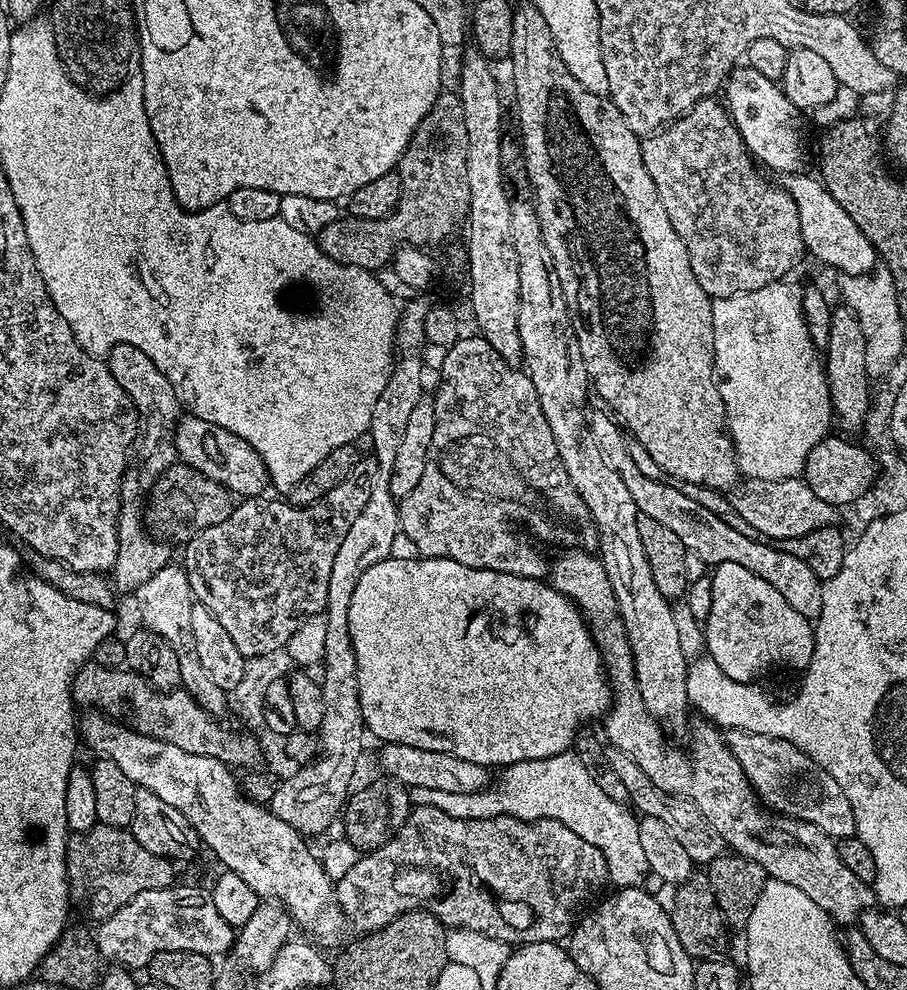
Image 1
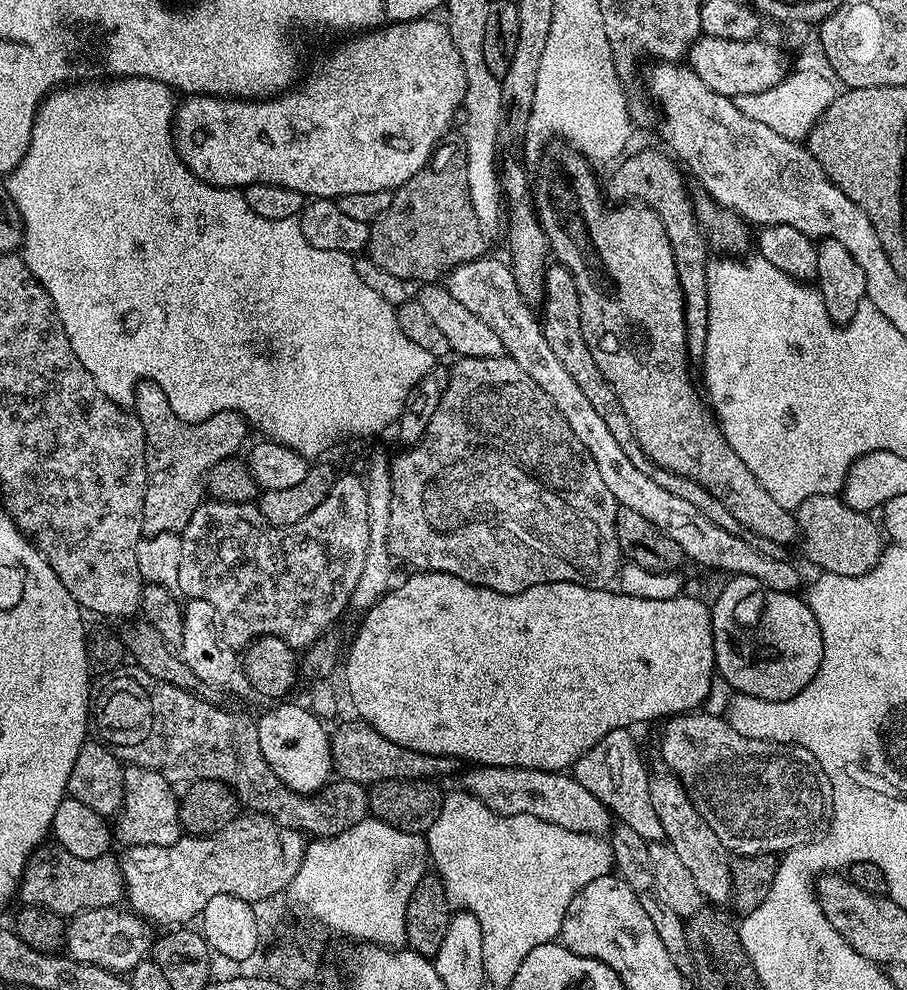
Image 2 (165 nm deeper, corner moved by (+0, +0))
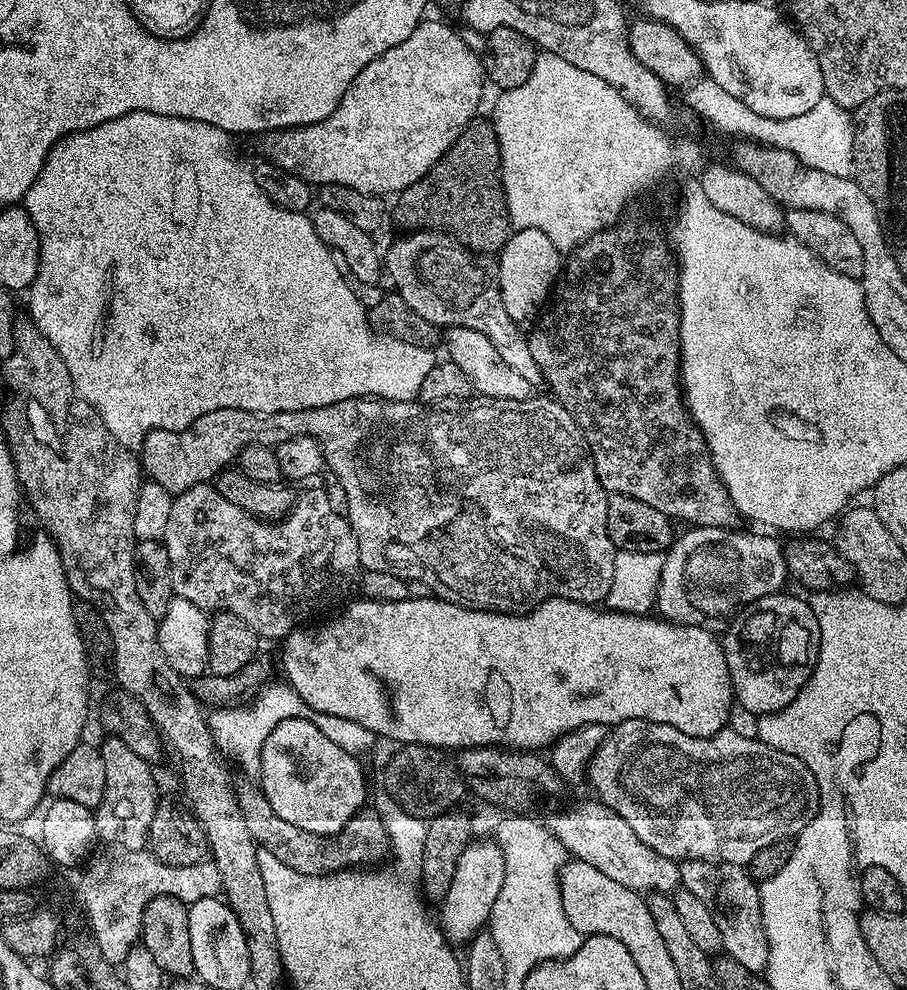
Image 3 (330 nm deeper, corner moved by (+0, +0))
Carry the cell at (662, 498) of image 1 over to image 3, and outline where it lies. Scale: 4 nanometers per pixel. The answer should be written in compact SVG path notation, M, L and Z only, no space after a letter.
M412 230L401 240L396 240L389 246L388 252L383 253L382 264L386 269L386 276L392 279L391 286L394 292L406 300L411 309L416 310L422 318L441 329L469 328L478 330L478 334L486 334L490 338L494 350L502 357L502 362L510 366L522 378L526 378L534 386L541 383L542 377L538 370L538 362L530 355L530 346L525 329L515 324L506 314L506 306L502 306L502 294L500 293L500 277L498 275L498 264L491 255L472 252L466 245L440 230Z

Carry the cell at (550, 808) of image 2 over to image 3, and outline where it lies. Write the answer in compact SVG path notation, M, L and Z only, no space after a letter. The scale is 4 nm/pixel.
M589 798L585 804L554 813L546 820L546 827L558 838L569 857L590 862L590 866L602 870L606 878L614 878L621 886L641 894L672 894L681 887L680 864L650 850L650 846L630 830L624 818L595 799Z

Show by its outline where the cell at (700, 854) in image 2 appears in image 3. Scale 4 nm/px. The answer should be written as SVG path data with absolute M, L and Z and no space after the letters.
M686 860L680 864L683 891L696 895L714 914L722 933L722 952L757 974L768 967L768 939L762 922L760 885L739 864L717 864L711 860Z

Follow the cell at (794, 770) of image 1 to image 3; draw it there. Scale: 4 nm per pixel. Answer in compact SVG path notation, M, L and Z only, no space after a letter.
M627 720L615 725L602 742L602 746L598 746L592 755L592 761L588 763L586 780L587 783L592 783L592 788L596 791L595 799L624 818L627 825L630 826L630 830L634 830L634 834L638 834L638 838L642 842L646 842L646 846L650 846L650 850L662 854L662 858L677 862L711 860L717 864L746 866L758 850L771 844L777 844L780 840L792 840L816 817L816 811L820 808L820 787L814 774L810 774L808 767L798 758L794 758L782 750L774 750L774 746L766 746L761 740L756 739L755 735L743 736L740 732L725 730L710 738L694 738L690 734L682 734L682 730L678 730L674 726L666 726L662 722L650 722L649 720Z

